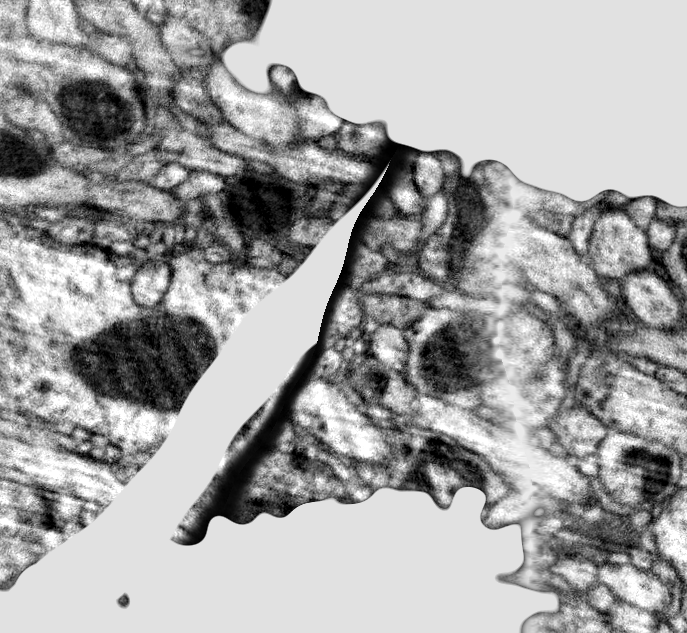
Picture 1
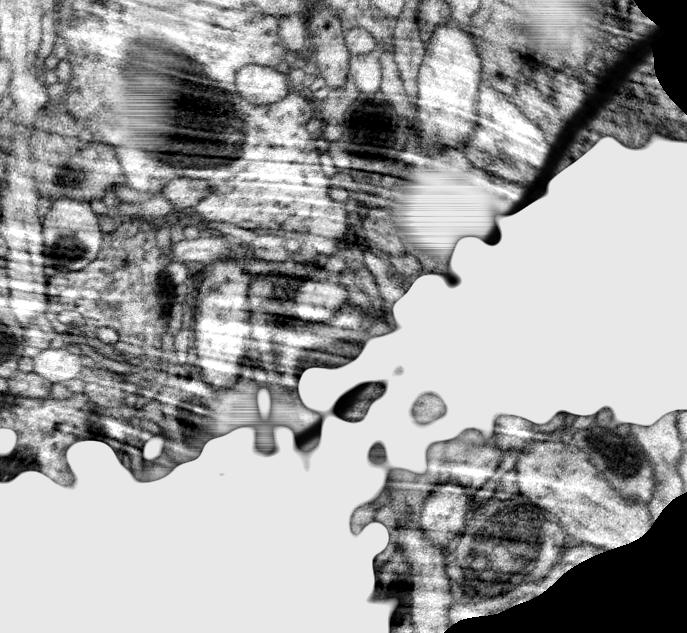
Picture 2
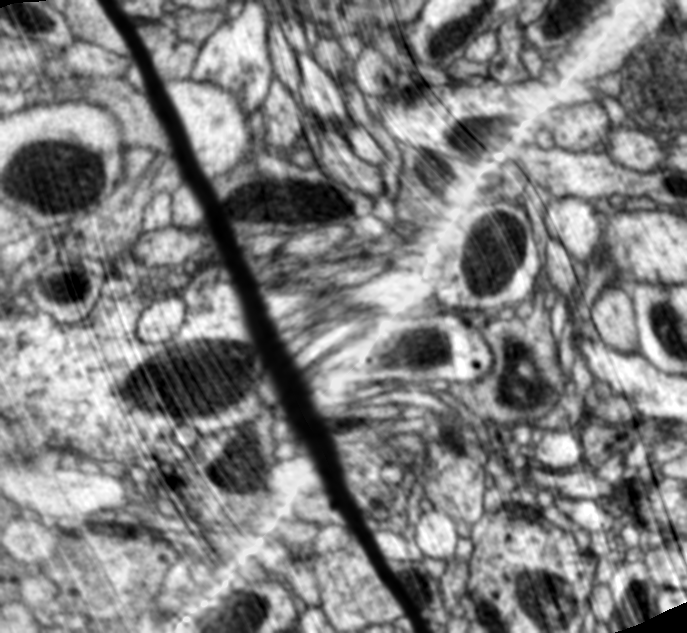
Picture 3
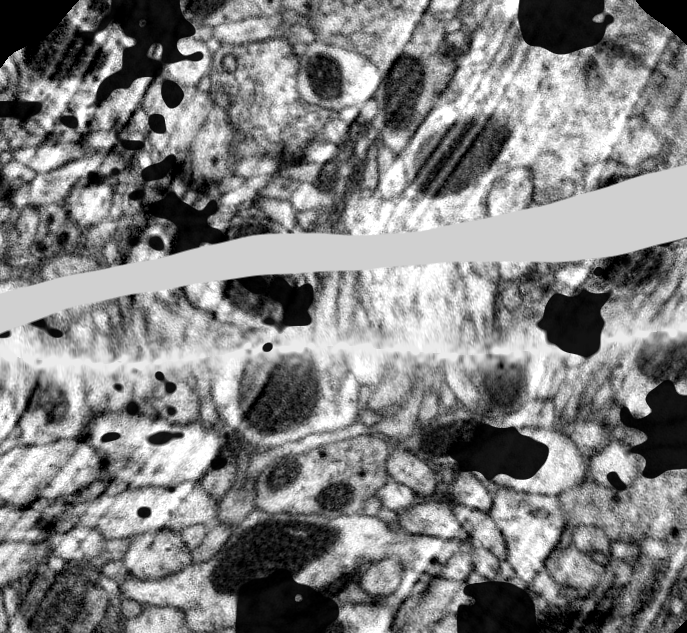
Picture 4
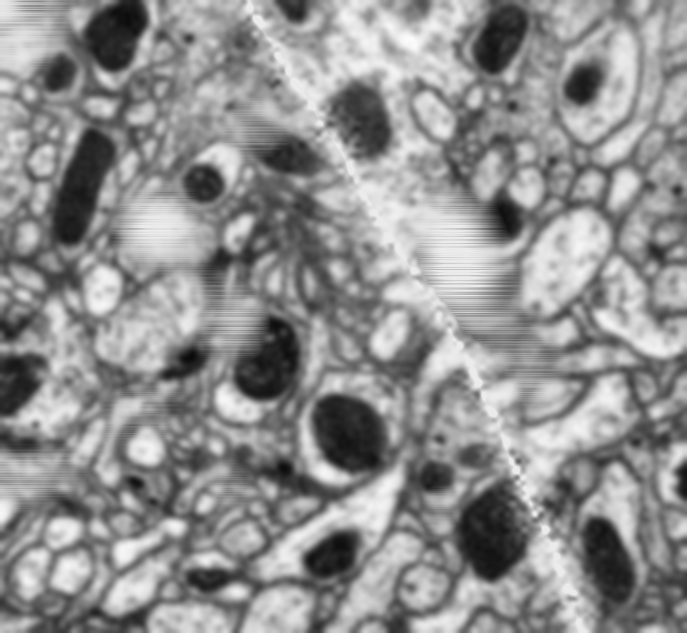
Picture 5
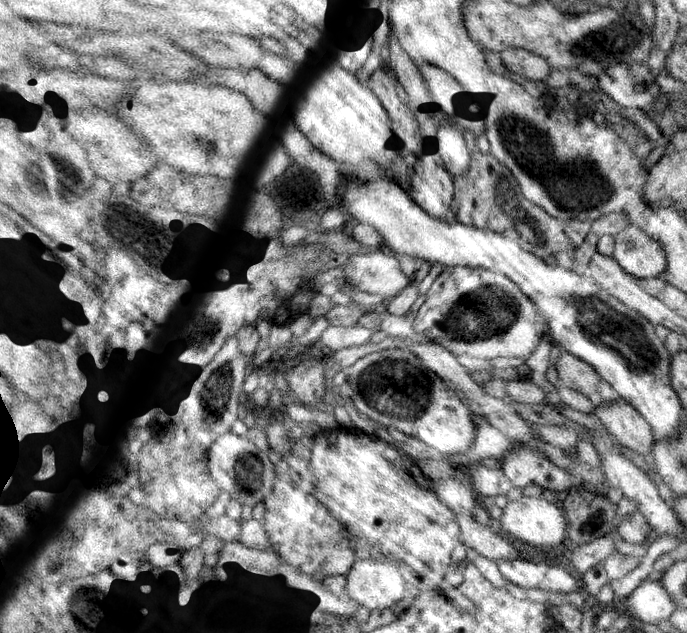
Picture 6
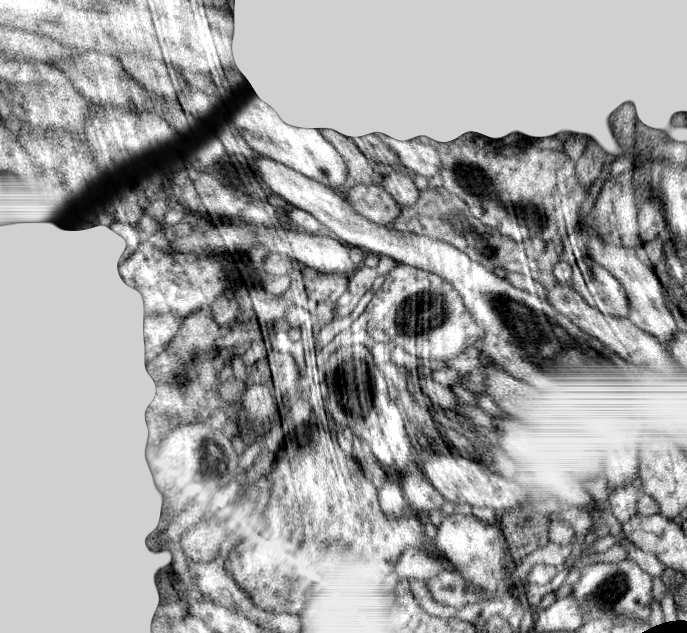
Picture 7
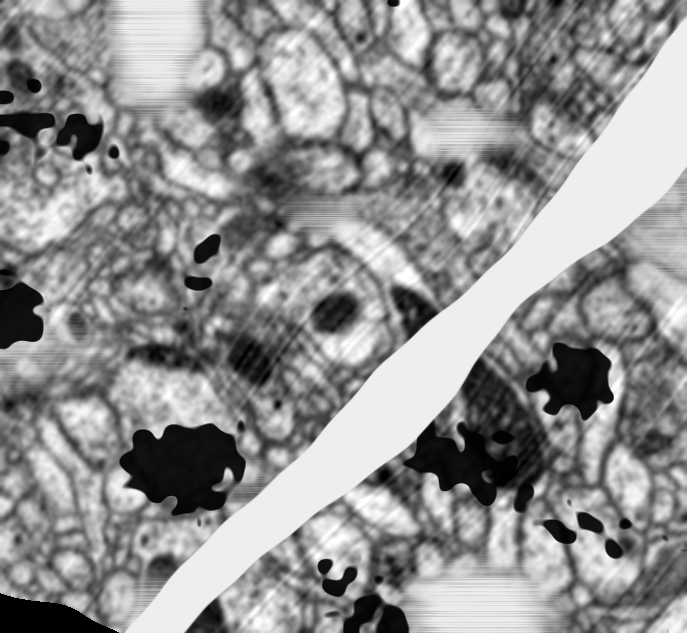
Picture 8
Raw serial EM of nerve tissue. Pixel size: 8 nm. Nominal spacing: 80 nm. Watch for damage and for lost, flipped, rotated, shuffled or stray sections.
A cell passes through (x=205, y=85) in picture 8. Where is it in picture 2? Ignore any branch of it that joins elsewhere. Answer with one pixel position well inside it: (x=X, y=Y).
(x=366, y=73)

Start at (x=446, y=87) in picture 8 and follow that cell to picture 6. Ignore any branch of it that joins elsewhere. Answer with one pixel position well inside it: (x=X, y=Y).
(x=590, y=44)

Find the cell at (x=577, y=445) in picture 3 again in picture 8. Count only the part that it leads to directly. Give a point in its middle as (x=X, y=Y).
(x=340, y=553)

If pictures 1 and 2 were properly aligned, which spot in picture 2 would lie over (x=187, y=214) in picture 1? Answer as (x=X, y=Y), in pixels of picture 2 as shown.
(x=335, y=78)

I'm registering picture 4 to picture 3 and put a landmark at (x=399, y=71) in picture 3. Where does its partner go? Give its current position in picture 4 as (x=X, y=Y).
(x=360, y=594)

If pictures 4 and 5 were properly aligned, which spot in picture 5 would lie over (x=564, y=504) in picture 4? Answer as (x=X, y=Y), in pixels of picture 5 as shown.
(x=632, y=243)

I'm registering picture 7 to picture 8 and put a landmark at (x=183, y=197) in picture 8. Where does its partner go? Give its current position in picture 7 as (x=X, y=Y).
(x=267, y=263)

